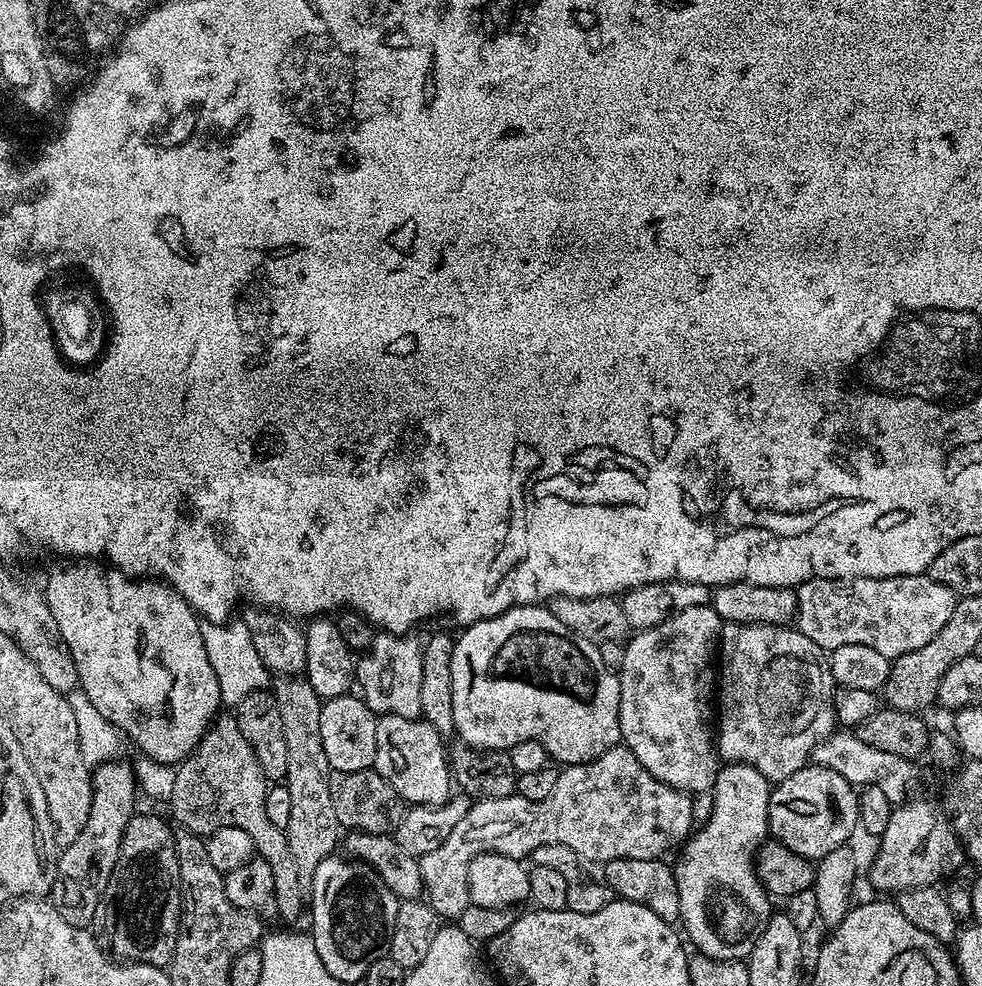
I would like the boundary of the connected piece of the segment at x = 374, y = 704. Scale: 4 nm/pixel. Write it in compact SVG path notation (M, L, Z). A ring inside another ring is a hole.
M377 631L372 645L356 661L358 692L377 717L398 714L402 718L417 718L422 713L422 658L421 641L412 634Z

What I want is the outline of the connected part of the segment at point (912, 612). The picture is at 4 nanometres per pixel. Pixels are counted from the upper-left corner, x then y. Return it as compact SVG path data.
M887 576L886 578L854 578L853 580L807 580L795 589L798 630L806 634L821 650L838 646L870 646L878 654L895 658L924 648L954 614L958 597L931 576Z

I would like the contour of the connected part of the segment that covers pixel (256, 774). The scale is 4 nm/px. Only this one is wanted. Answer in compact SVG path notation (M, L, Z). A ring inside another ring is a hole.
M217 715L209 723L208 731L196 744L196 749L175 765L171 819L176 819L183 831L205 838L226 826L238 826L238 830L246 830L259 859L265 860L274 874L276 916L279 919L296 920L300 911L306 908L306 888L299 880L294 854L290 854L290 842L286 842L284 830L274 826L266 814L269 781L258 766L250 742L242 738L235 715L224 715Z

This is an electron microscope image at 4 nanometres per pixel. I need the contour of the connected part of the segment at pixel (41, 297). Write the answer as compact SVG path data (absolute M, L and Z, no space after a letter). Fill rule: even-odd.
M60 264L60 268L52 268L40 284L36 284L36 308L40 308L40 316L44 316L44 324L48 324L48 340L52 340L52 352L56 352L56 360L60 360L60 368L68 368L68 372L76 372L76 376L96 376L100 368L104 368L104 360L108 360L108 352L112 352L112 340L116 340L116 316L112 316L112 304L104 300L104 292L100 292L100 284L96 284L96 276L84 268L84 264ZM63 298L75 304L86 306L101 324L100 347L88 360L73 360L61 343L60 332L57 331L56 315L52 300Z

